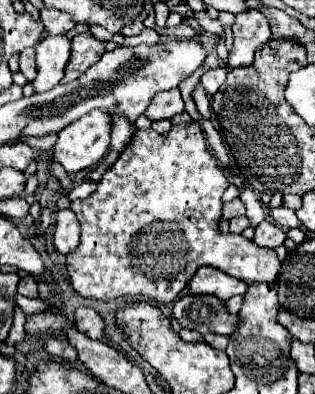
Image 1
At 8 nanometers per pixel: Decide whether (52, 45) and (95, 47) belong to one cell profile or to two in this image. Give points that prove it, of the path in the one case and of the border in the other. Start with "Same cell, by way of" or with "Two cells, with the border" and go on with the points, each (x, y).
Two cells, with the border (61, 83), (62, 78), (65, 74), (66, 66), (70, 61), (70, 56), (72, 53), (71, 40)

